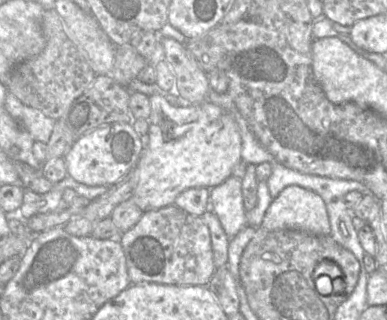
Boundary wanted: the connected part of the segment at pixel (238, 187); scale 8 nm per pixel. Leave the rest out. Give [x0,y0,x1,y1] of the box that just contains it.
[209,175,248,239]

